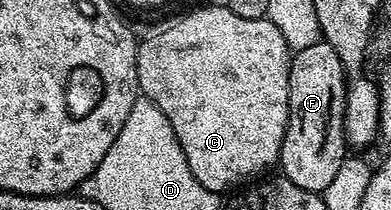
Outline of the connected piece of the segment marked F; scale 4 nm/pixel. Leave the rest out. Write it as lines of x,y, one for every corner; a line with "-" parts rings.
322,41
291,56
289,117
278,166
283,167
282,178
293,181
293,185
301,185
301,189
323,192
329,181
333,181
337,169
341,169
343,160
348,158
349,148
343,128
348,78
341,57

